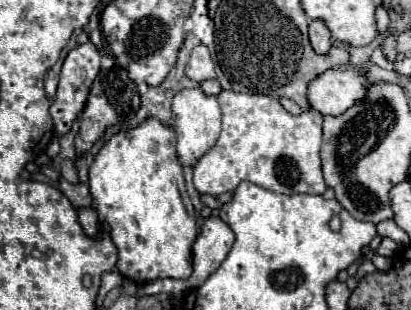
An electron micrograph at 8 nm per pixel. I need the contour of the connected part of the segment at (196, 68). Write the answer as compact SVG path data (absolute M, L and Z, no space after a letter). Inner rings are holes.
M199 44L193 48L191 52L191 58L185 66L185 74L189 80L195 80L195 82L203 82L203 80L211 80L215 78L215 70L213 70L213 60L211 60L211 54L207 50L207 46Z

